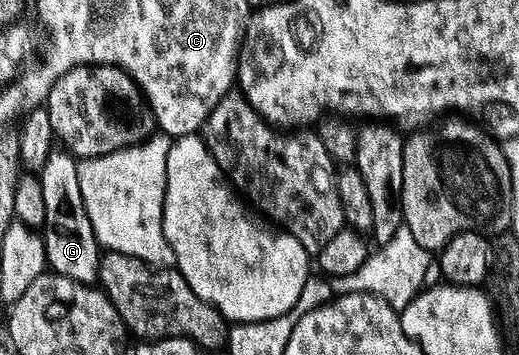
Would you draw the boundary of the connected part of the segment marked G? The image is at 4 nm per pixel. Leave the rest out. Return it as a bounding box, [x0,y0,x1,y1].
[37,150,101,285]

